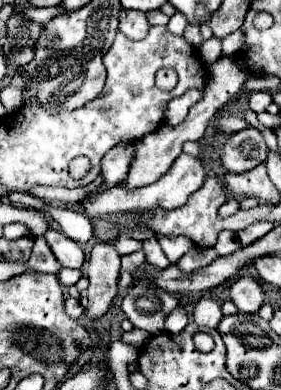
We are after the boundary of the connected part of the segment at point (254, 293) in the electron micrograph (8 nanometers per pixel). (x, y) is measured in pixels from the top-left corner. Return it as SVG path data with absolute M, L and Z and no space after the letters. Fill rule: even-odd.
M242 275L232 283L230 299L234 301L240 313L256 313L262 305L264 293L262 293L260 283L254 277Z

